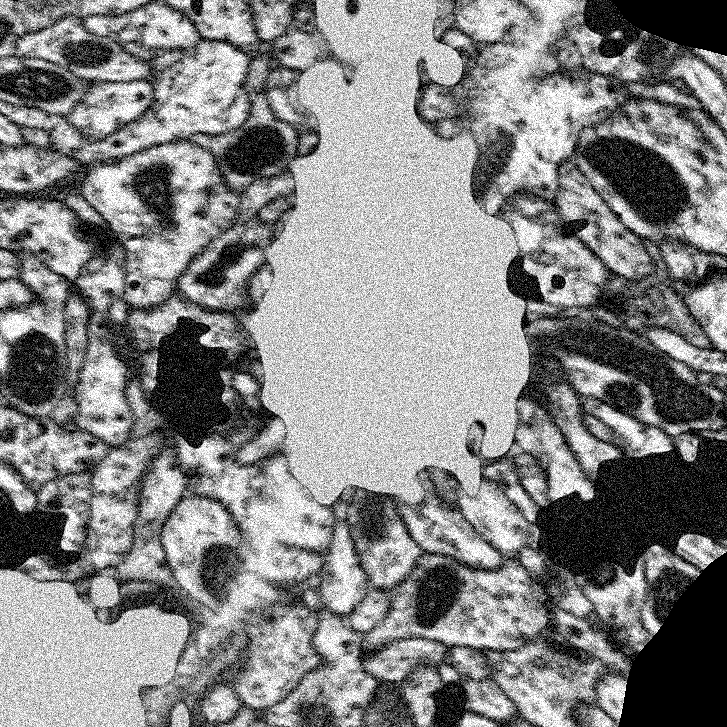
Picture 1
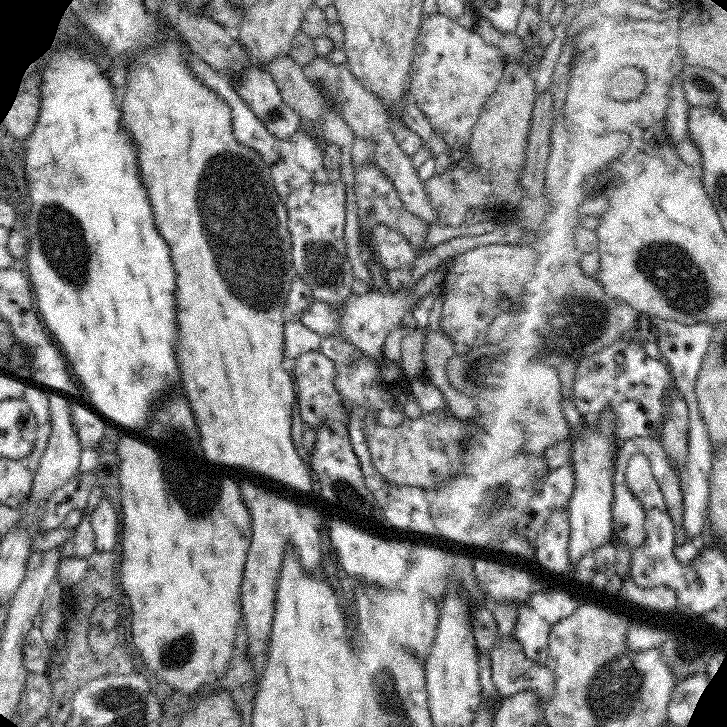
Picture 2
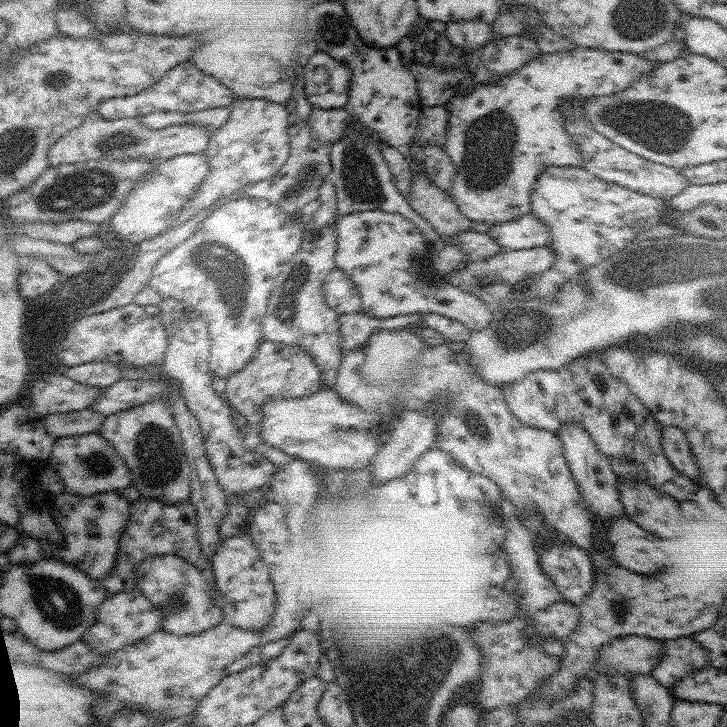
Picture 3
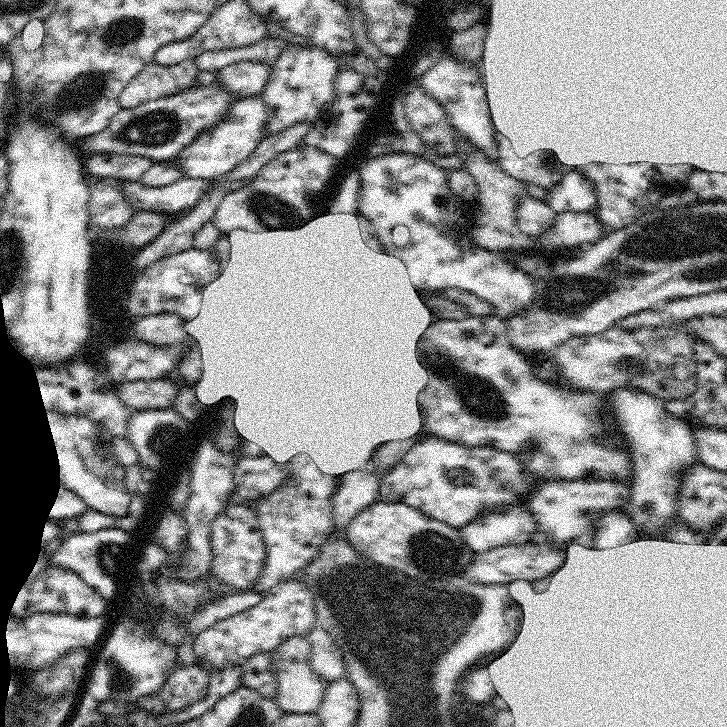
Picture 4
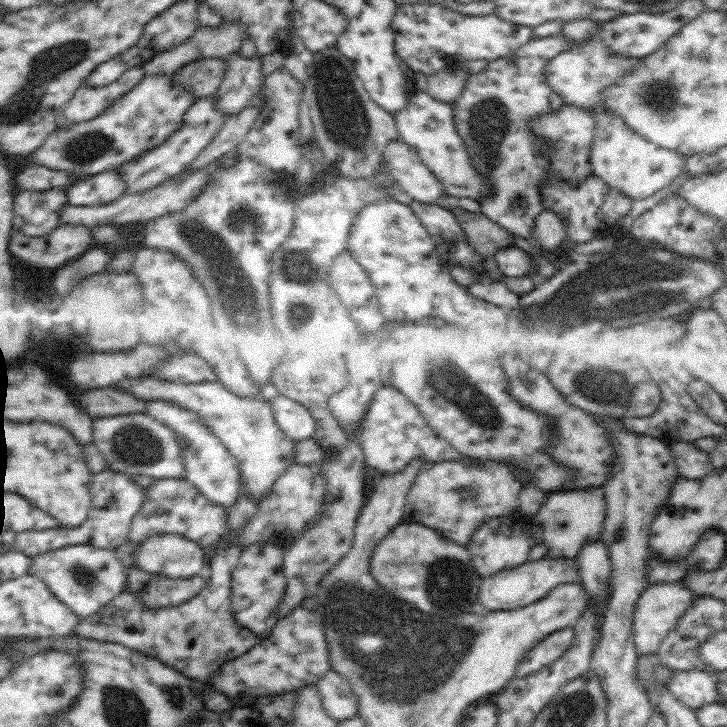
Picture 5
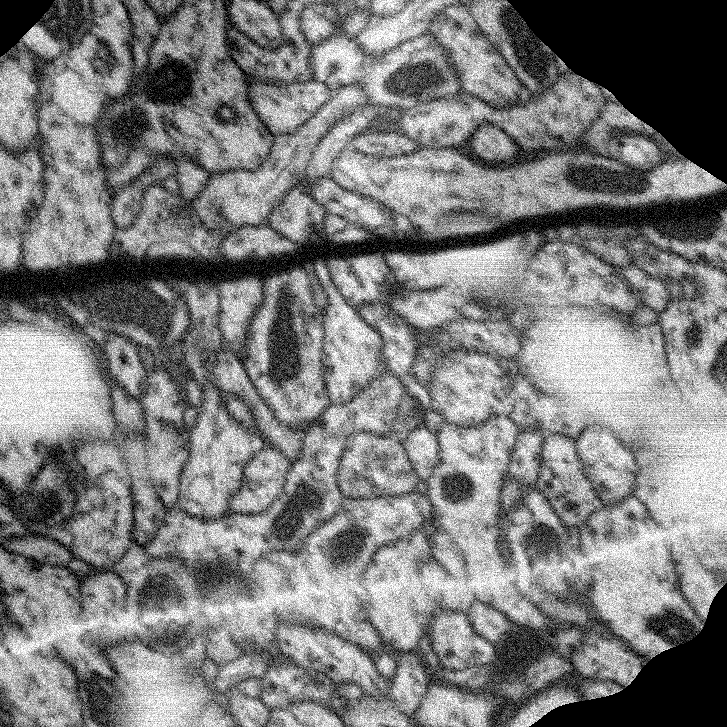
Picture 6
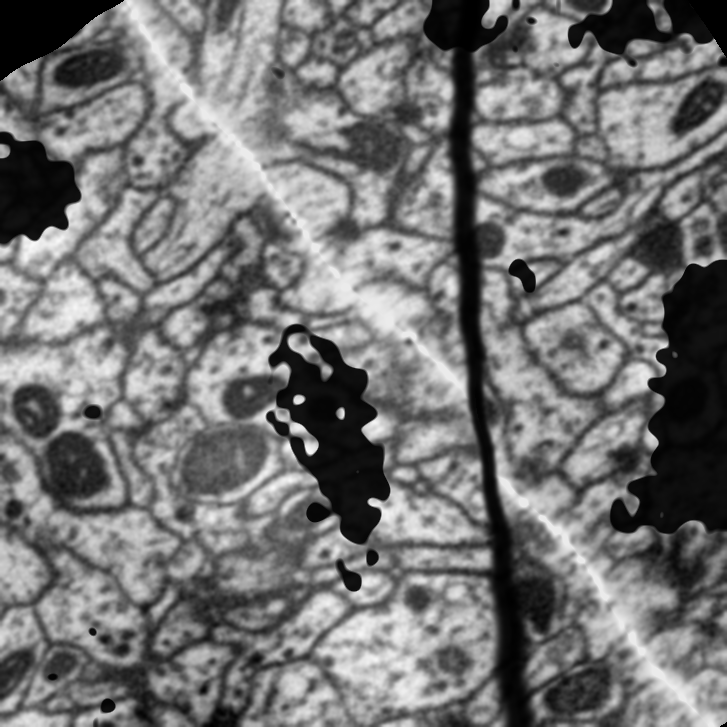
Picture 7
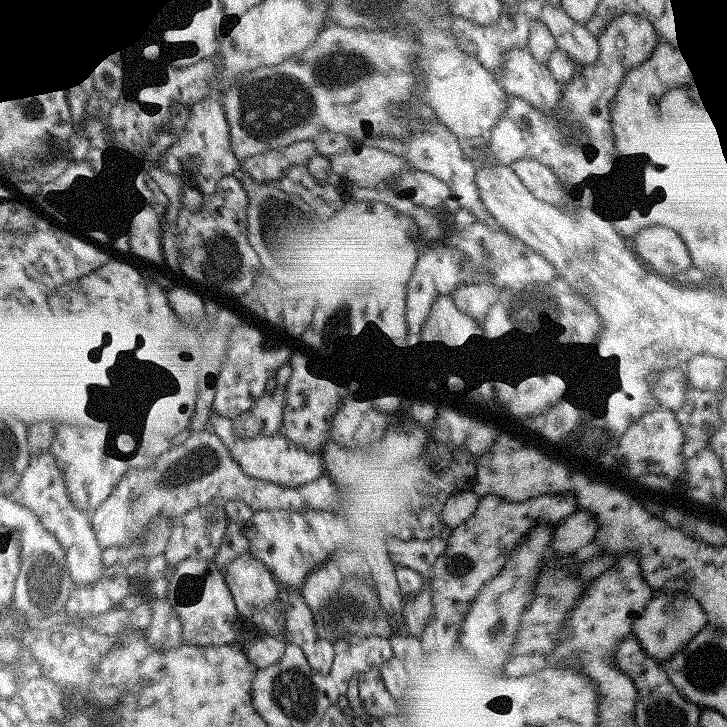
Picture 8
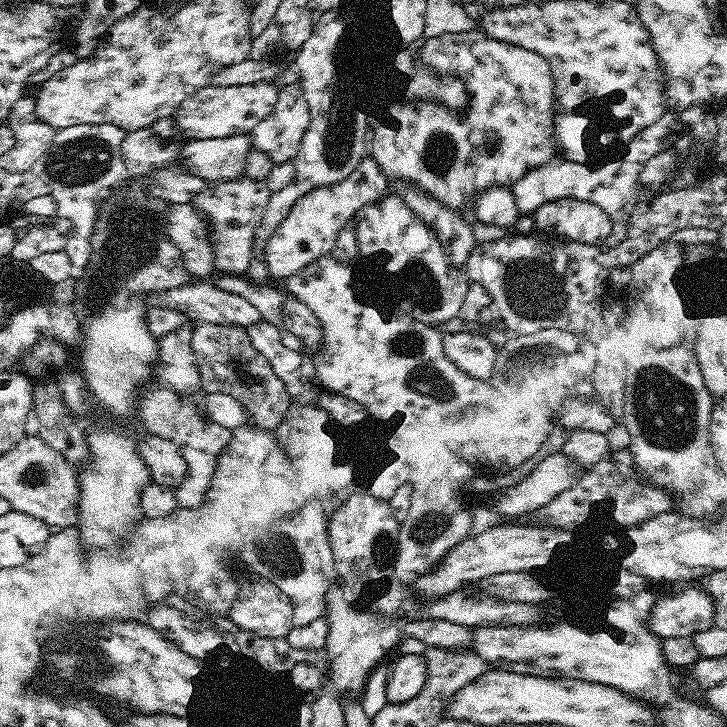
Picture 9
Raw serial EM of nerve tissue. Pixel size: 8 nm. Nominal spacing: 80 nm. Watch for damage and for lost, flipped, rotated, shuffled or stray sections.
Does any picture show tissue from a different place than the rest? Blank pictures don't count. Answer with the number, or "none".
2

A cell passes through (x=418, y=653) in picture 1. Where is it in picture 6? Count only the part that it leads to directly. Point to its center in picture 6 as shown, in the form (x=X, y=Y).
(x=283, y=108)

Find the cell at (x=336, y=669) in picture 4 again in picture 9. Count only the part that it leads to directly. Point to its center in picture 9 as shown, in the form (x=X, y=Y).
(x=316, y=636)

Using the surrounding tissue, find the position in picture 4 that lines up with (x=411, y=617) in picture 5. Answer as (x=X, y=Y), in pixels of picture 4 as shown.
(x=402, y=581)

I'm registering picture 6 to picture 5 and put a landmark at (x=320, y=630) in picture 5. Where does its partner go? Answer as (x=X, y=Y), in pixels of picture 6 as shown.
(x=530, y=276)

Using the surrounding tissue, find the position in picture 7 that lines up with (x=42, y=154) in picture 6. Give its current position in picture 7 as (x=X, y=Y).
(x=74, y=556)

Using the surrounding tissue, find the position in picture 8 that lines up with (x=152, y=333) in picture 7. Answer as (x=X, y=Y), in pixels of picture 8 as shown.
(x=429, y=170)

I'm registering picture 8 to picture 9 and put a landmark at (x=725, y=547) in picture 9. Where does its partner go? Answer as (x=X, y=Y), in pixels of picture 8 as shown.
(x=428, y=35)

